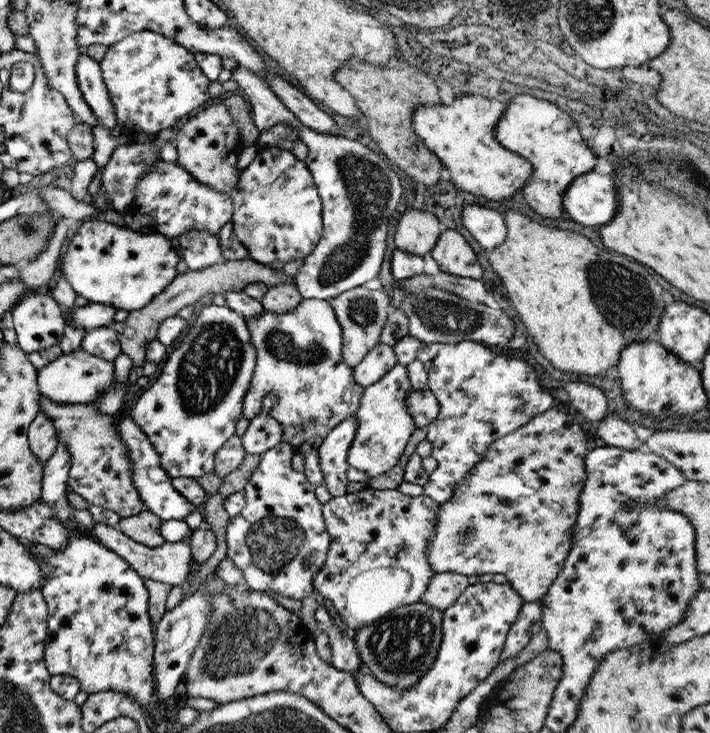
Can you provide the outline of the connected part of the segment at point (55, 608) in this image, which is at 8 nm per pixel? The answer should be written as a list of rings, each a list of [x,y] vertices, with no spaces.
[[[80,527],[68,530],[67,542],[62,549],[53,550],[39,543],[30,543],[28,548],[51,569],[48,579],[39,588],[47,607],[47,633],[42,658],[47,672],[53,676],[72,676],[80,690],[88,695],[102,690],[118,690],[128,694],[139,706],[149,704],[154,696],[154,638],[149,627],[148,592],[143,578],[123,558],[107,550]]]

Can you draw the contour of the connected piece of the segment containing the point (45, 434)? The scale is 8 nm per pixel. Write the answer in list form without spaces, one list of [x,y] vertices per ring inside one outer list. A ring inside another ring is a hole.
[[[38,413],[29,424],[26,439],[31,454],[33,454],[40,463],[49,460],[58,443],[56,431],[52,426],[51,419],[40,413]]]

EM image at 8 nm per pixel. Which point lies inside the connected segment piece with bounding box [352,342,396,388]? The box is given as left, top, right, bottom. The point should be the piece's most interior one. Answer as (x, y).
(380, 359)

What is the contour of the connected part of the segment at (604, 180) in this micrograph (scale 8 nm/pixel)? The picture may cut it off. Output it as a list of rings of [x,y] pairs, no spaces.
[[[593,170],[575,177],[562,194],[564,216],[597,229],[615,216],[615,187],[611,176]]]

